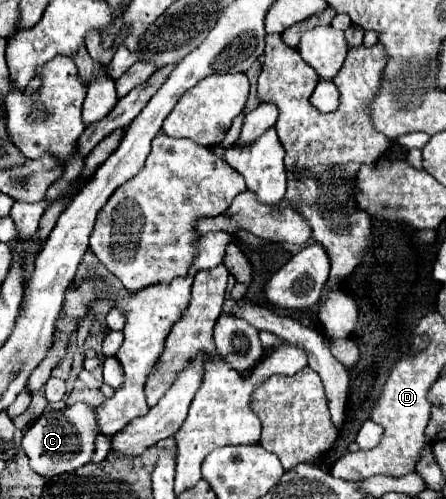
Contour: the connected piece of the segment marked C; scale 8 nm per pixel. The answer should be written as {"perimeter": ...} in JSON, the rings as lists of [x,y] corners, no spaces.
{"perimeter":[[[76,403],[64,409],[48,411],[22,437],[22,449],[30,461],[30,467],[42,477],[54,477],[68,471],[76,471],[88,463],[94,455],[94,437],[98,435],[94,423],[94,411],[86,403]]]}

